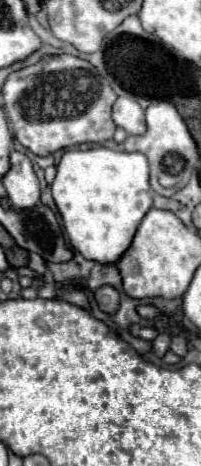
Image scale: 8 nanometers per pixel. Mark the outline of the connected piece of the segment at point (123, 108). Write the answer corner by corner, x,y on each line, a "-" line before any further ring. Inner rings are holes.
118,97
114,101
112,119
118,127
126,129
130,135
142,135
146,131
144,109
136,101
130,101
128,97

